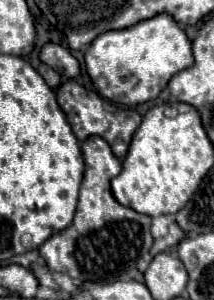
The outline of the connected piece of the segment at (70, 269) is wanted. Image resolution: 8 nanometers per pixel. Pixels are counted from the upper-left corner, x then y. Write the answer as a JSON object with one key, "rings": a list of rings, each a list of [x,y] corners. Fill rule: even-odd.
{"rings":[[[91,136],[83,142],[83,158],[85,158],[85,178],[79,190],[79,206],[75,212],[75,220],[73,224],[63,230],[53,234],[41,248],[39,248],[39,256],[47,262],[47,266],[55,272],[61,274],[69,274],[71,278],[79,278],[79,280],[89,280],[89,282],[115,282],[119,280],[129,280],[135,272],[137,272],[137,260],[147,254],[151,250],[153,244],[153,236],[151,236],[151,218],[145,214],[135,212],[133,208],[125,208],[121,206],[113,192],[111,192],[111,178],[115,178],[121,172],[121,162],[115,158],[115,154],[111,152],[109,144],[99,138],[99,136]]]}

